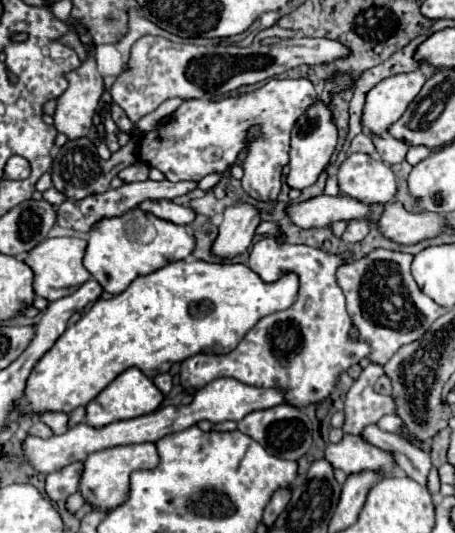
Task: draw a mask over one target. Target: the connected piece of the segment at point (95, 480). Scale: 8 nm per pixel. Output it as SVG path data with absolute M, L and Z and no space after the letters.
M144 442L144 444L126 444L126 446L112 446L98 452L92 452L84 462L84 472L80 480L80 492L86 502L94 504L102 510L114 510L128 498L128 486L130 486L130 474L132 470L146 470L156 468L160 462L156 444Z

